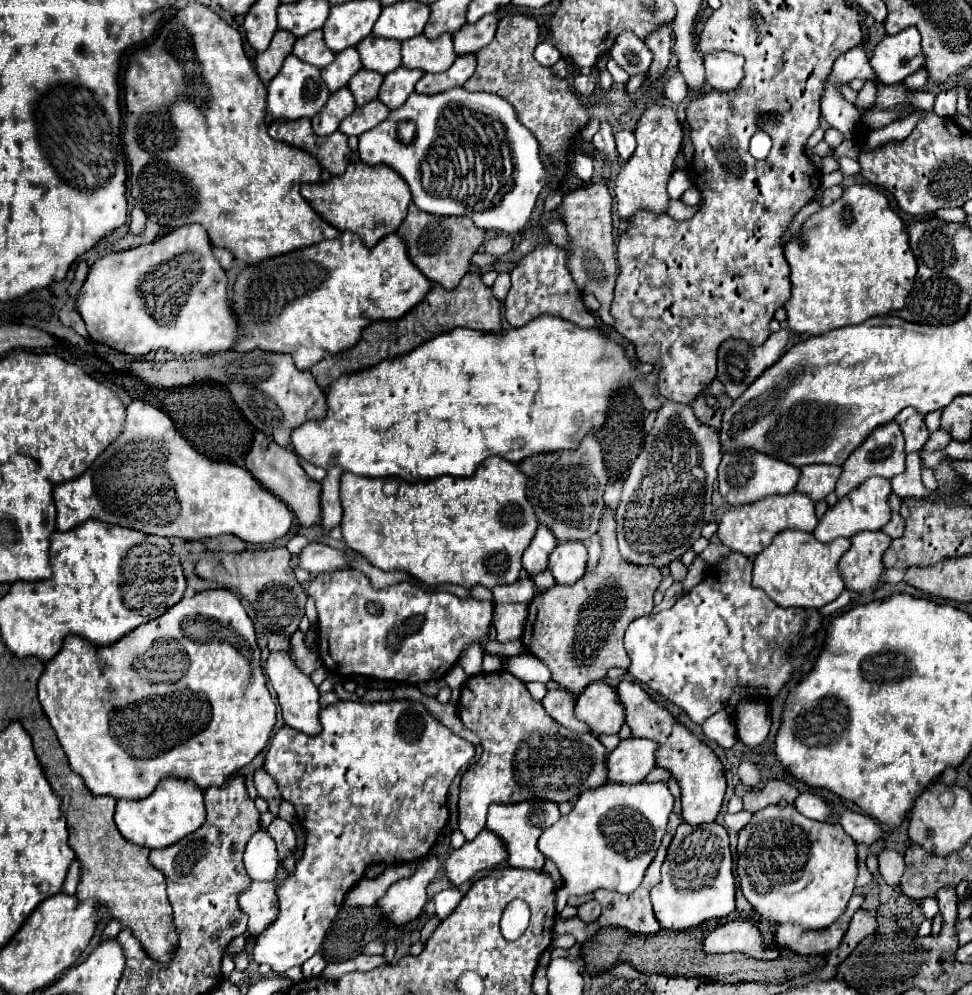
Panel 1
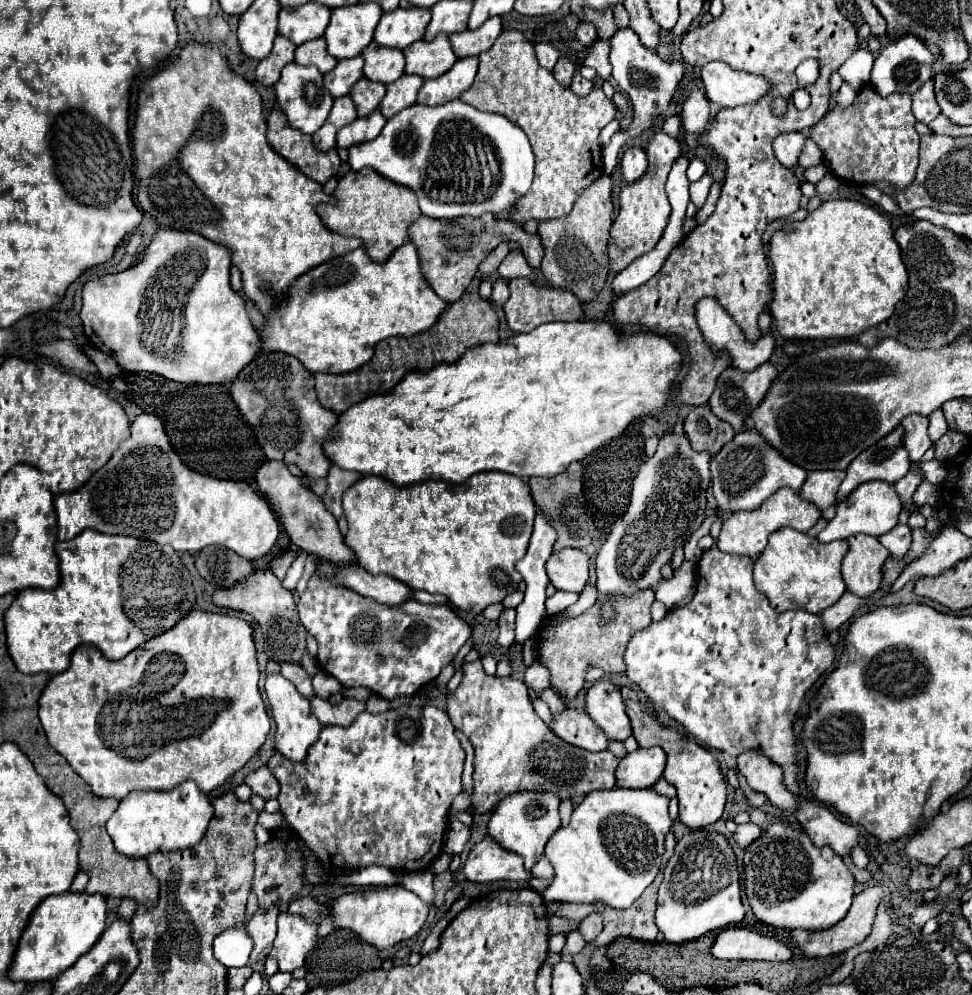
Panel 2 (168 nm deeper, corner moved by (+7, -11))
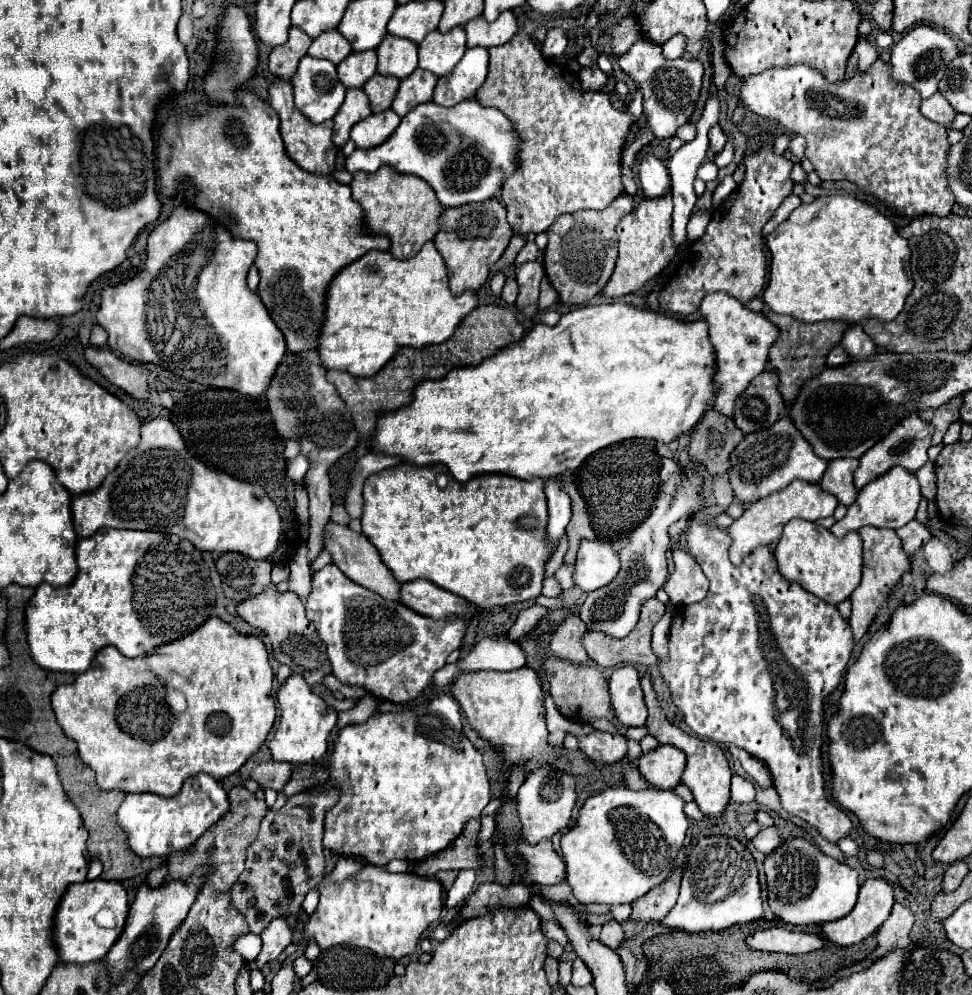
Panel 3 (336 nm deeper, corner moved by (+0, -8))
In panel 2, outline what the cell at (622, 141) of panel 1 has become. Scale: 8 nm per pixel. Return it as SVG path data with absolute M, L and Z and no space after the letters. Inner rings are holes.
M629 147L623 157L621 157L621 167L623 167L623 177L627 183L635 183L641 175L647 171L647 155L639 147Z

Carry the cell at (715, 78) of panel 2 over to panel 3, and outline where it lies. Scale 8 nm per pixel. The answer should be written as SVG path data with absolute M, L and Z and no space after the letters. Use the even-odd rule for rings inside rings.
M876 60L868 72L856 72L840 84L830 84L810 66L796 64L790 68L770 68L752 76L736 76L738 82L734 88L738 90L738 100L750 112L774 122L782 132L802 134L808 140L806 158L814 164L814 170L822 180L850 180L910 218L922 214L948 216L954 198L944 174L946 152L950 148L946 128L920 114L920 92L908 84L896 84L891 69L891 64Z

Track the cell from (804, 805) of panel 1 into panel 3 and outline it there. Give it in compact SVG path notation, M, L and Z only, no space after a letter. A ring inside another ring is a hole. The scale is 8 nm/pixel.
M730 746L728 750L730 750L730 756L742 764L742 768L752 776L752 780L754 780L760 788L770 788L770 786L772 786L772 778L770 778L770 774L768 774L768 768L764 766L764 762L752 758L748 752L738 750L738 748L734 748L734 746Z

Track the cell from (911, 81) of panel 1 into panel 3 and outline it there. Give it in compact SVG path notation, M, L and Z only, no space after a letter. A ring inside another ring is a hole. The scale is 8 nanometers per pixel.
M936 92L934 96L922 100L920 112L922 112L928 120L934 120L934 122L938 122L938 124L942 124L942 126L946 126L946 128L950 128L950 122L952 122L952 118L956 116L956 112L952 110L952 106L946 102L946 98L944 98L940 92Z

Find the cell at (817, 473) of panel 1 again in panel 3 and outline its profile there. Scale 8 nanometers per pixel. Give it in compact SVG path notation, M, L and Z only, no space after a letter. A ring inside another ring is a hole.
M852 458L828 462L828 468L820 480L820 488L834 494L840 504L850 506L858 494L858 490L852 484L852 474L856 468L858 468L858 460Z

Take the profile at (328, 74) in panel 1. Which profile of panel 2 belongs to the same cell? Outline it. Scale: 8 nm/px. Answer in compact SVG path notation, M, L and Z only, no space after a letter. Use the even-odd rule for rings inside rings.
M353 57L349 61L339 61L335 69L325 73L325 87L329 93L333 93L333 97L349 95L355 81L363 77L363 63L363 57Z

